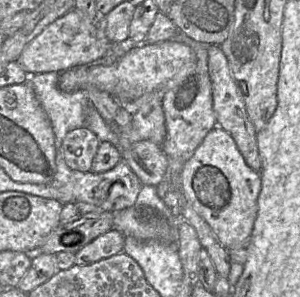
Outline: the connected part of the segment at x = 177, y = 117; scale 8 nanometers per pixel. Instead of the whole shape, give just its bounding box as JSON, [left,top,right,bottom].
[162,72,217,163]

